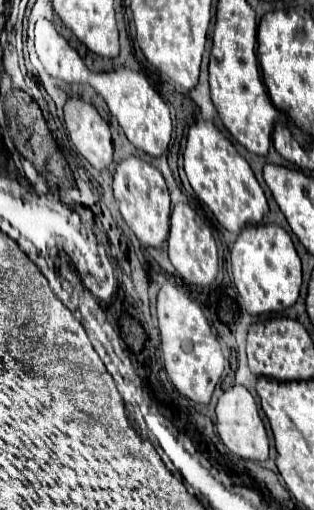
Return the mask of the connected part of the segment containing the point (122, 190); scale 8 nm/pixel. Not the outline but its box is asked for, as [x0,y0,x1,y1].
[114,157,170,247]

